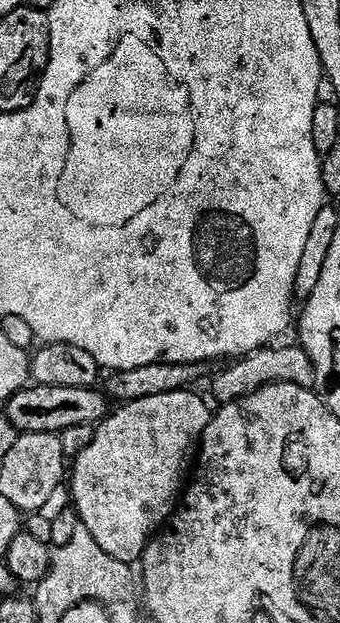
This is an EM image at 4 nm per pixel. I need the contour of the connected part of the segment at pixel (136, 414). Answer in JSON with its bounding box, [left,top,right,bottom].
[73,389,212,566]

